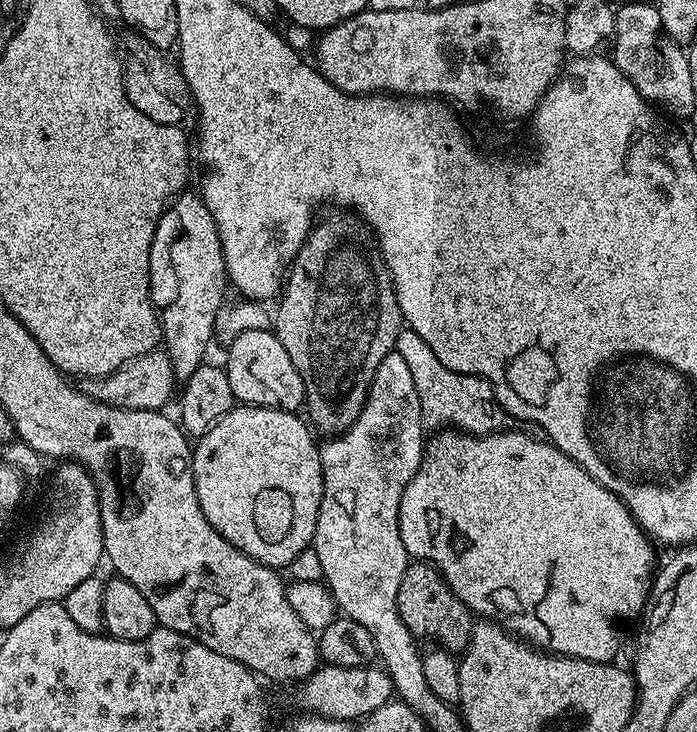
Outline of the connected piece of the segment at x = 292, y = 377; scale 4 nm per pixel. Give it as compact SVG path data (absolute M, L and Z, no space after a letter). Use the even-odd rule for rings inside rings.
M268 328L246 330L232 339L227 347L226 371L237 402L254 408L277 408L283 412L304 408L304 383L298 370L294 370L294 362L290 362L290 354L286 354L282 342L278 342L275 331Z

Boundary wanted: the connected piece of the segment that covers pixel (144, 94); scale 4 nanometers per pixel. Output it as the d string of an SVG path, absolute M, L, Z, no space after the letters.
M131 34L124 40L123 55L126 57L126 71L124 73L124 89L130 102L146 118L154 118L154 122L163 124L187 125L187 120L194 116L196 99L192 96L190 86L184 75L180 73L179 63L172 60L167 51L154 46L143 34Z

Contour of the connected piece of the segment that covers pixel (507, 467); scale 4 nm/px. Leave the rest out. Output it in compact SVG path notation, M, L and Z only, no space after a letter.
M463 430L440 432L429 439L424 446L424 457L400 503L400 533L402 546L406 546L413 561L433 564L444 576L444 581L454 590L454 594L477 617L495 620L501 628L508 629L513 636L523 638L533 648L554 656L573 656L576 660L589 660L595 664L612 662L616 651L624 644L628 627L637 623L643 613L648 594L652 590L654 569L657 567L657 549L653 541L640 528L630 510L606 486L602 486L578 462L574 462L562 450L558 450L547 439L535 440L524 432L497 430L487 434L473 434Z

